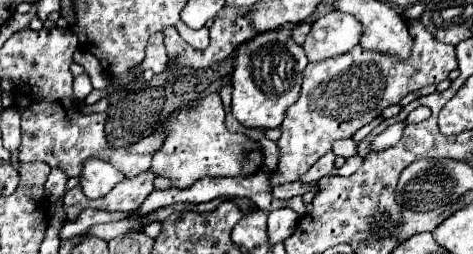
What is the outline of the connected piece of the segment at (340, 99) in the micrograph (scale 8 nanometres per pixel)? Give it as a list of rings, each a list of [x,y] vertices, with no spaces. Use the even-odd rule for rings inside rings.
[[[410,20],[408,30],[414,38],[414,46],[406,62],[356,46],[338,58],[306,66],[300,98],[288,108],[280,126],[282,136],[276,142],[280,158],[276,170],[270,174],[270,188],[296,182],[318,158],[332,150],[334,140],[352,138],[358,128],[380,116],[386,106],[398,104],[400,98],[412,90],[446,80],[448,74],[456,70],[454,46],[434,40],[420,20]]]

